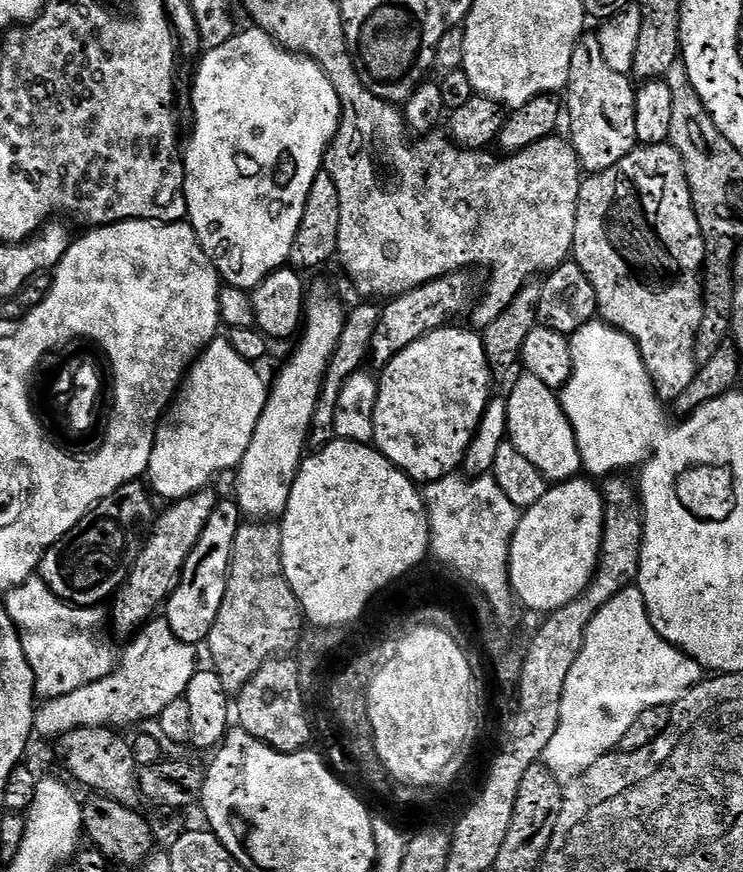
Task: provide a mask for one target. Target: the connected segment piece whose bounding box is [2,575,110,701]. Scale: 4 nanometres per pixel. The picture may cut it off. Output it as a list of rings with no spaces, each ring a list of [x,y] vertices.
[[[39,575],[31,576],[22,586],[14,586],[2,602],[16,624],[26,662],[34,670],[36,694],[41,701],[74,694],[74,690],[82,690],[82,686],[108,676],[108,648],[100,641],[99,628],[106,616],[99,607],[77,608],[75,604],[67,604],[52,593]]]

